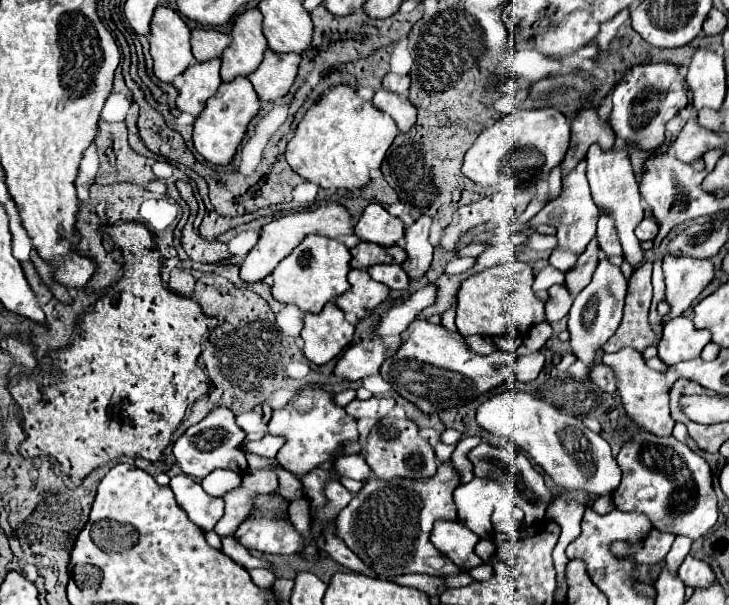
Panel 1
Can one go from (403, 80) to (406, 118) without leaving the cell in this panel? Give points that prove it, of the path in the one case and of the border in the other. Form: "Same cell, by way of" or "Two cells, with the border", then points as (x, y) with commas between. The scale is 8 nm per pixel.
Two cells, with the border (381, 86), (384, 89), (387, 89), (388, 91), (393, 91), (394, 93), (397, 93), (398, 95), (407, 98)

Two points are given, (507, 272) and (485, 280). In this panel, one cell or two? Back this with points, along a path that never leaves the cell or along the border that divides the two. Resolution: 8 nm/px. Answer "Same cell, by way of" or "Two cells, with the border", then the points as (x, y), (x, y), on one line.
Same cell, by way of (493, 271)

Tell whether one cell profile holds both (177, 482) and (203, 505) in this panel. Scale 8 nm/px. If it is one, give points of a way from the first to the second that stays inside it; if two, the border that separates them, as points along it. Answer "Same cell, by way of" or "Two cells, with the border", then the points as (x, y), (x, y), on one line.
Same cell, by way of (188, 494)

